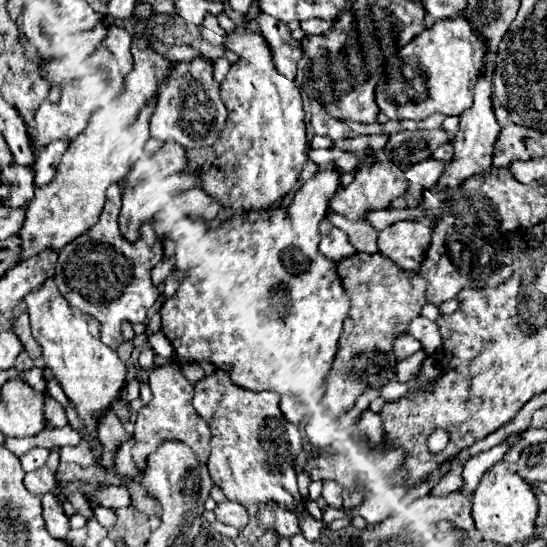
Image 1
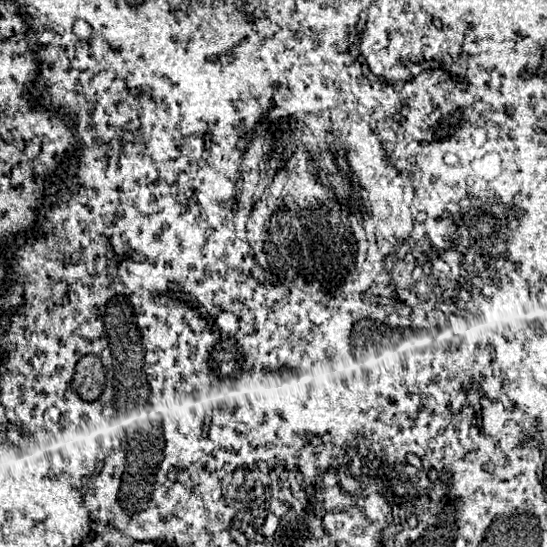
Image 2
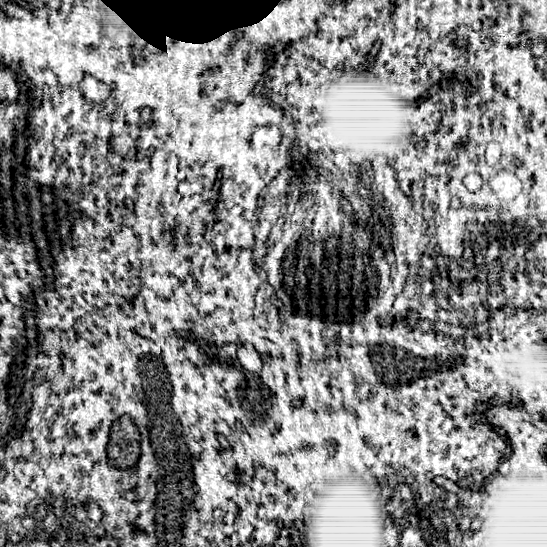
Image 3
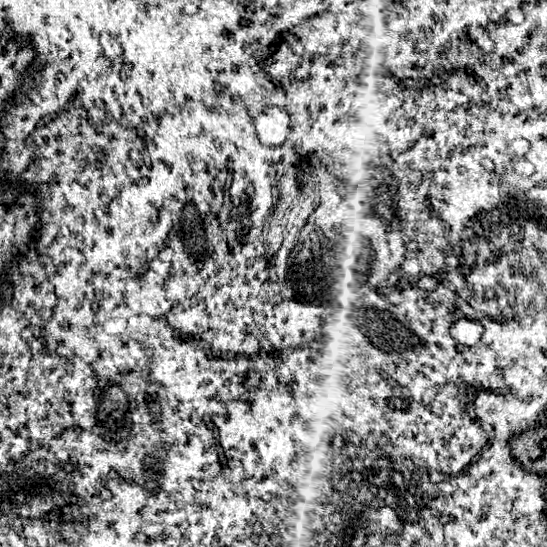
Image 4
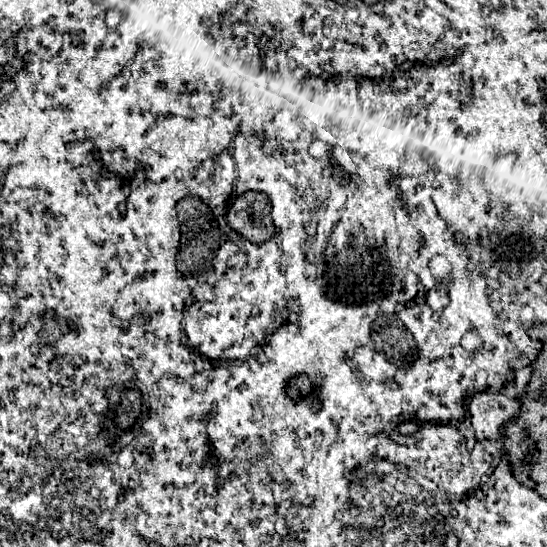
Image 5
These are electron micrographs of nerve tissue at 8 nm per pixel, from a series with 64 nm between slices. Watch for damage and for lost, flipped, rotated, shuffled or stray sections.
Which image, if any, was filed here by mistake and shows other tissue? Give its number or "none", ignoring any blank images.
1

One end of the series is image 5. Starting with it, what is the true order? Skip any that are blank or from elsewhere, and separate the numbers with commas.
5, 4, 3, 2

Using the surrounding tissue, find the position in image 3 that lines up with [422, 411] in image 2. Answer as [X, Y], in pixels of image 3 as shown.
[448, 437]

